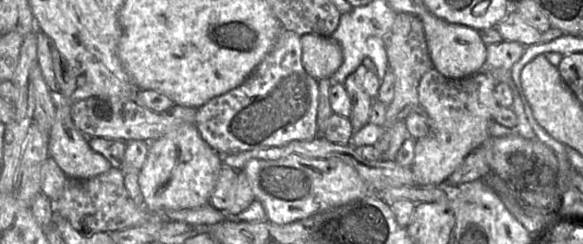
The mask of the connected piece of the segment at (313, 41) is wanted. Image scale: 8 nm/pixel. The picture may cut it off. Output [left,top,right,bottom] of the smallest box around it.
[300,34,343,79]

